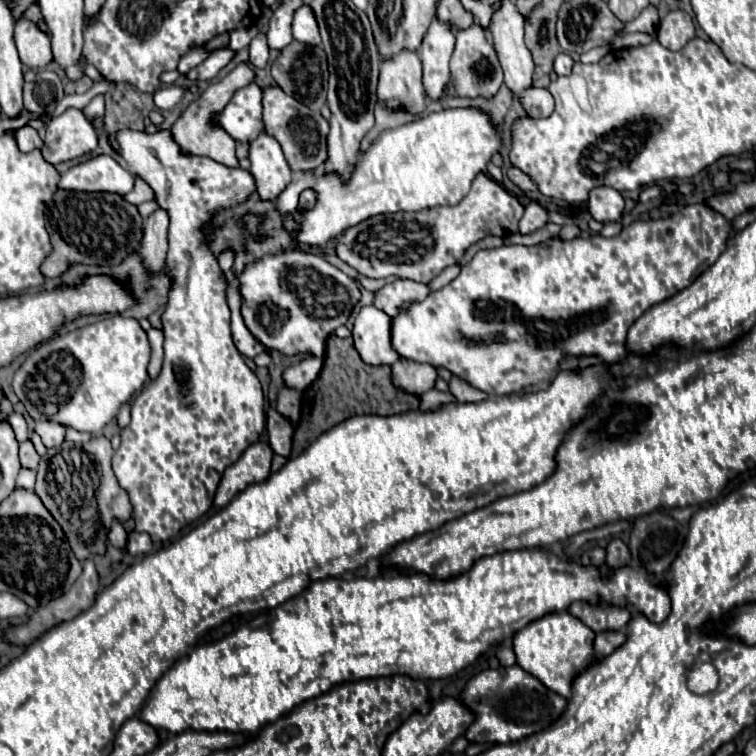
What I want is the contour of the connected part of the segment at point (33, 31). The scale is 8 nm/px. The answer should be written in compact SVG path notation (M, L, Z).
M20 18L16 22L14 42L24 66L32 70L42 70L52 62L50 36L42 28L38 28L38 24L34 24L32 20Z

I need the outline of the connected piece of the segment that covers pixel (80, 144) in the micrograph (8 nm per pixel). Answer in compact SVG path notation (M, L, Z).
M68 108L62 116L48 122L42 156L50 164L60 164L96 150L98 132L92 128L82 110Z

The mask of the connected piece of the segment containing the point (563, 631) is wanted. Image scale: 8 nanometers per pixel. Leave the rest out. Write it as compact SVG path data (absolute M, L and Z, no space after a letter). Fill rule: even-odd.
M568 610L546 614L544 618L538 618L524 626L514 636L514 652L516 652L516 664L536 676L546 688L552 692L570 698L572 682L576 676L580 676L588 666L598 662L594 652L594 636L596 632L582 624L576 616L570 616Z

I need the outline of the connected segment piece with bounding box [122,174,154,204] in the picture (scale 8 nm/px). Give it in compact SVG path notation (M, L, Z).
M134 174L134 190L128 192L126 196L122 196L122 198L130 204L140 204L140 202L146 202L146 200L154 200L154 190L150 188L148 182L144 182L140 176Z

